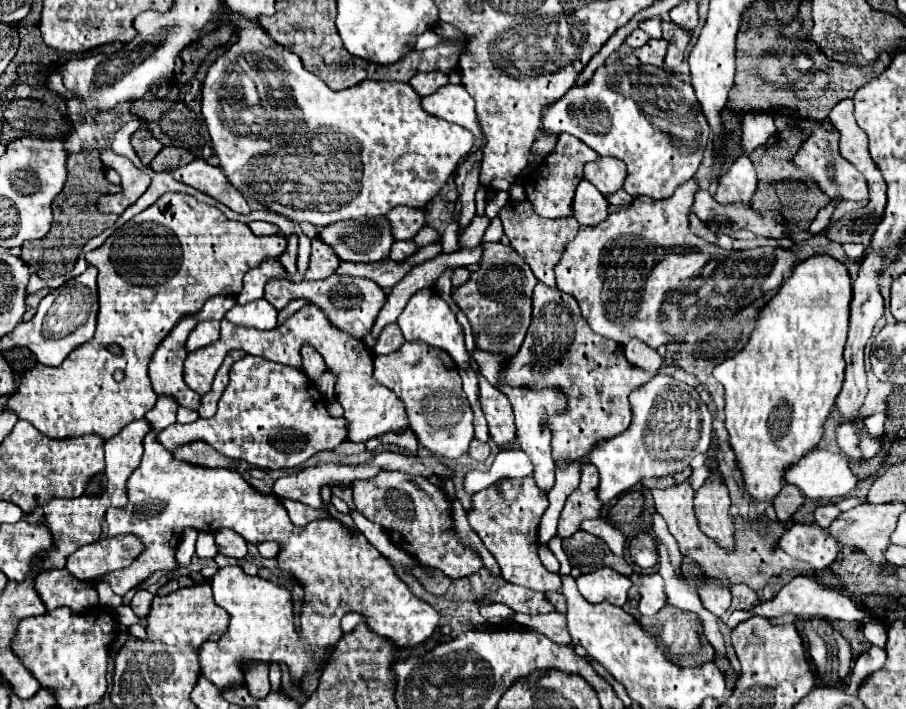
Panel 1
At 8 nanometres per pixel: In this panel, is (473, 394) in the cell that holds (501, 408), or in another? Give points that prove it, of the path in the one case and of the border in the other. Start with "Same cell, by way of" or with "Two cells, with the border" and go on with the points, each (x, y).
Two cells, with the border (476, 372), (480, 387), (480, 404), (483, 410), (483, 415), (487, 420), (490, 440)

